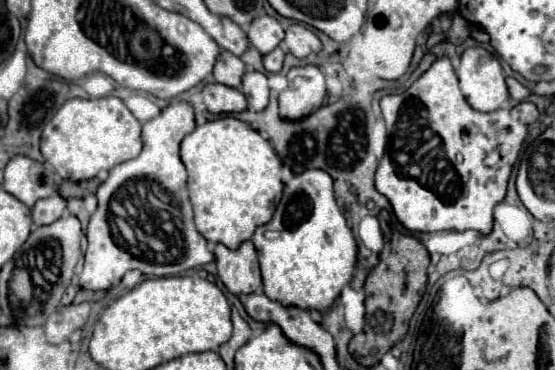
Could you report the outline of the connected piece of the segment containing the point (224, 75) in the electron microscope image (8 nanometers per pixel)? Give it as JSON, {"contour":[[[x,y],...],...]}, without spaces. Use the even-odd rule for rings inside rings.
{"contour":[[[221,50],[213,68],[213,80],[227,84],[231,88],[239,88],[239,80],[243,72],[245,72],[245,64],[241,62],[241,58],[227,50]]]}

